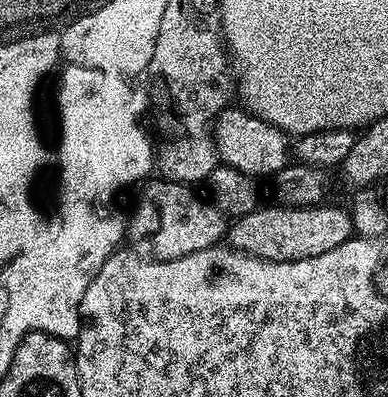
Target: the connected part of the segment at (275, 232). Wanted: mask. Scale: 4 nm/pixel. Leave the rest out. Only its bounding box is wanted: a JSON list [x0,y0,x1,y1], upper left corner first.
[227,203,354,261]

